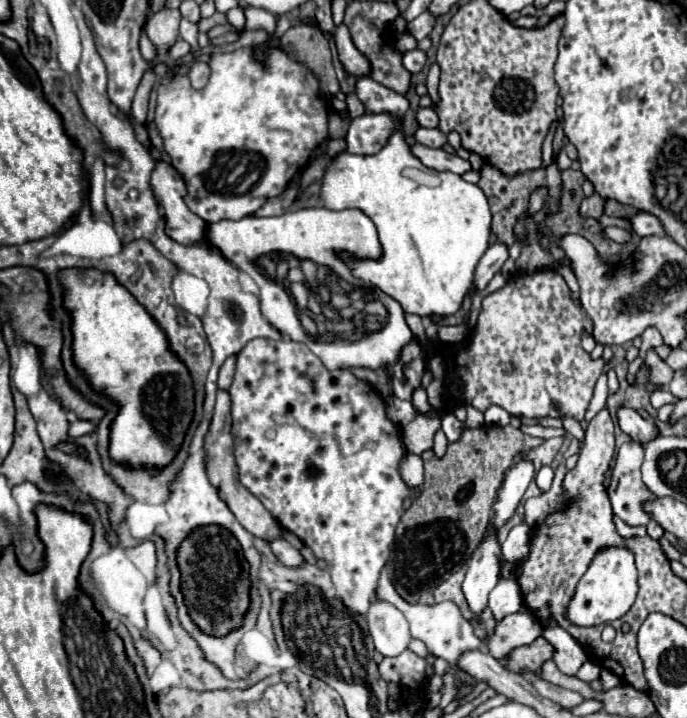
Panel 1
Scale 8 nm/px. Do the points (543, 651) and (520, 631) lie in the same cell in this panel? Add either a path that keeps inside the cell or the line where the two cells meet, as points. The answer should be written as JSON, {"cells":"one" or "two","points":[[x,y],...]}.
{"cells":"two","points":[[504,659],[509,655],[510,651],[519,648],[519,646],[531,644],[531,642],[534,642],[542,635]]}

